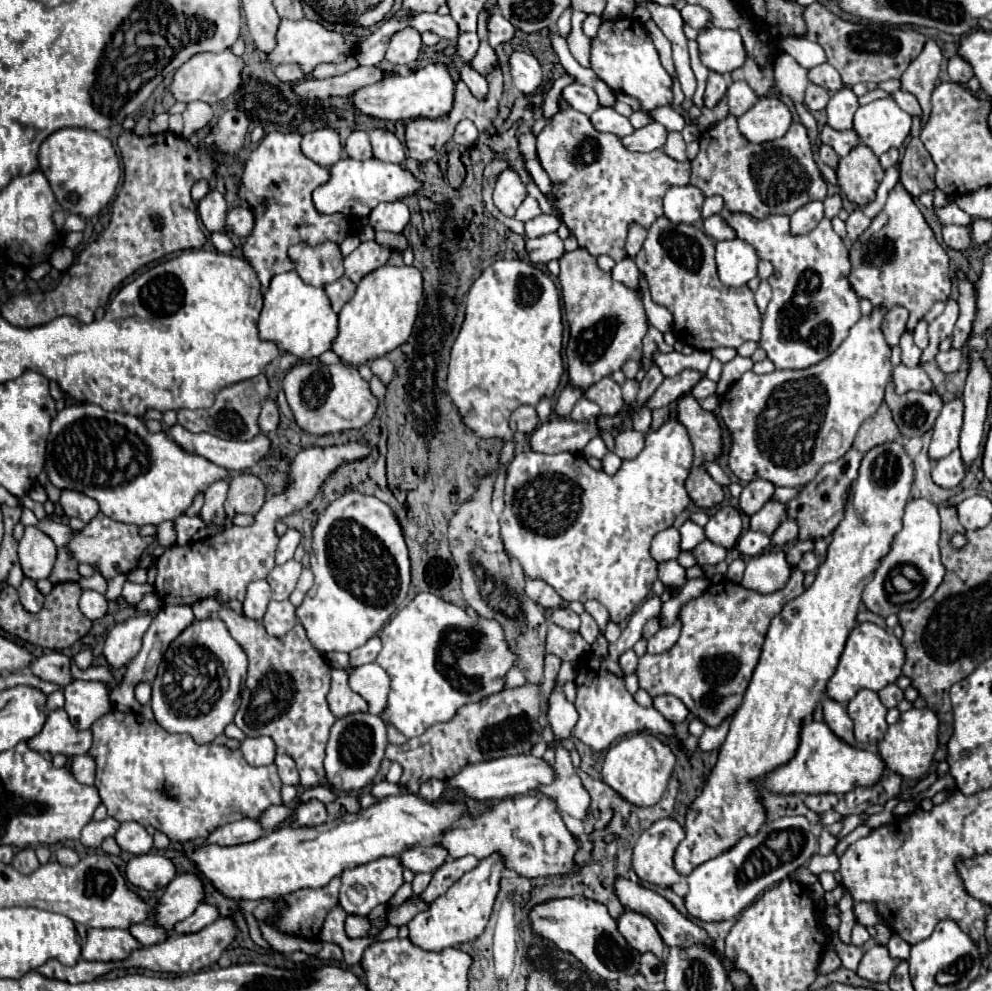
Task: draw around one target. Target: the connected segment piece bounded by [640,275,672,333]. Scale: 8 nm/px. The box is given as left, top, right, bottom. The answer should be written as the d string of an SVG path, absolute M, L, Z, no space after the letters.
M640 275L640 289L642 289L642 303L644 303L644 309L646 309L646 315L648 315L648 321L650 325L654 325L658 331L666 333L670 331L672 327L672 315L670 311L666 311L664 307L658 307L652 299L650 299L650 291L648 291L648 281L644 275Z

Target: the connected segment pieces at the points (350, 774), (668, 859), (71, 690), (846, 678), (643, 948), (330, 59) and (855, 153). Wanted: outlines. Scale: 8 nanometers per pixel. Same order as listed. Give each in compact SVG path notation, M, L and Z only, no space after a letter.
M358 713L338 719L330 729L330 741L326 745L324 771L328 785L334 791L358 791L366 787L380 769L386 745L386 725L380 717L370 713Z
M660 819L646 829L636 845L632 857L632 869L636 875L658 887L672 887L680 881L680 873L674 869L674 851L684 839L684 829L674 819Z
M74 679L70 685L64 687L64 711L78 731L90 729L96 719L112 709L108 693L110 691L104 683L82 679Z
M860 623L858 627L852 629L852 633L846 641L846 647L844 647L844 653L836 667L836 673L828 681L826 693L834 701L846 705L860 689L880 691L882 687L896 683L896 679L902 675L904 659L906 659L904 647L894 633L882 629L874 623Z
M628 909L620 915L620 919L616 923L618 923L620 935L628 941L628 945L632 949L636 949L640 953L652 951L658 959L664 957L664 941L658 935L654 923L646 915Z
M282 19L278 35L276 35L276 49L266 57L268 63L272 63L274 67L280 63L298 63L308 75L314 71L316 65L320 63L342 63L348 55L352 55L352 51L358 45L358 35L346 33L346 35L338 35L336 31L326 29L322 23L310 21L310 19L300 19L300 21L290 21L290 19Z
M858 145L840 159L836 175L838 187L848 201L866 207L876 199L876 189L884 177L884 169L870 147Z

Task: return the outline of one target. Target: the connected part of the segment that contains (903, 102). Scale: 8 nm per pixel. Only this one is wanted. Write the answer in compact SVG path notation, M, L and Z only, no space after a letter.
M900 89L900 91L894 91L894 93L890 93L890 99L894 99L894 101L898 103L898 107L900 107L900 109L904 109L906 113L922 117L920 105L918 105L918 101L916 101L916 97L914 97L912 93L908 93L908 91L902 91L902 89Z

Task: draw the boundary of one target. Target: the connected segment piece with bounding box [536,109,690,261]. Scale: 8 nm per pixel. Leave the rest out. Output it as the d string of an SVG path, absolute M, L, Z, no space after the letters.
M574 109L558 111L552 121L542 129L536 139L538 159L550 181L554 183L556 201L552 205L562 211L562 221L568 225L570 233L578 239L578 245L592 255L610 255L614 261L622 261L626 257L624 241L628 233L628 225L632 221L642 223L642 227L650 227L654 219L662 215L662 197L674 185L688 185L690 181L690 161L674 161L662 149L650 153L632 153L622 147L620 139L612 133L600 133L592 127L590 119Z

